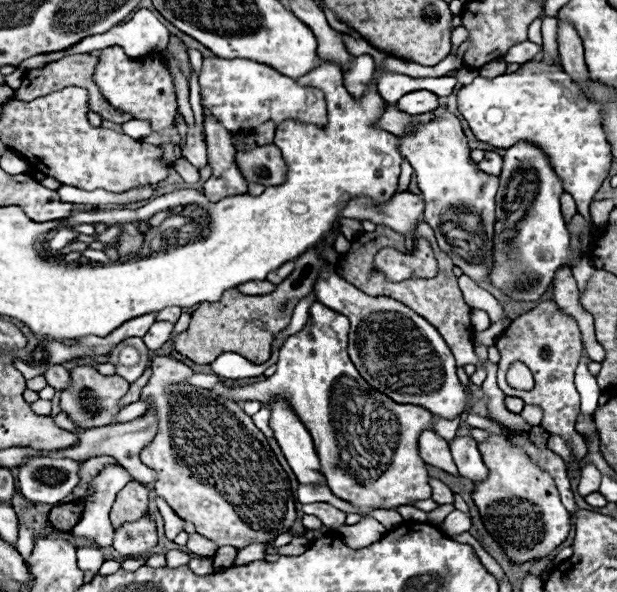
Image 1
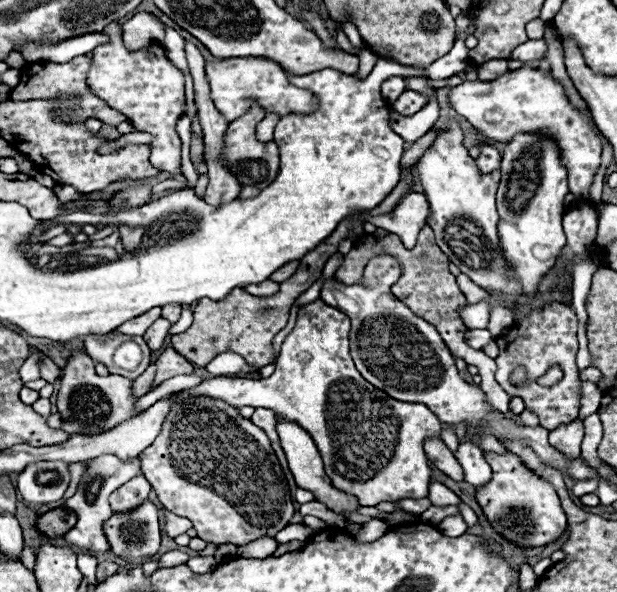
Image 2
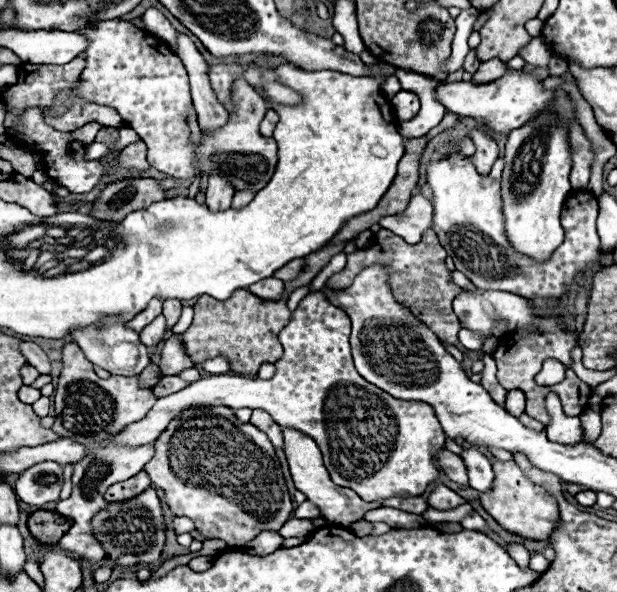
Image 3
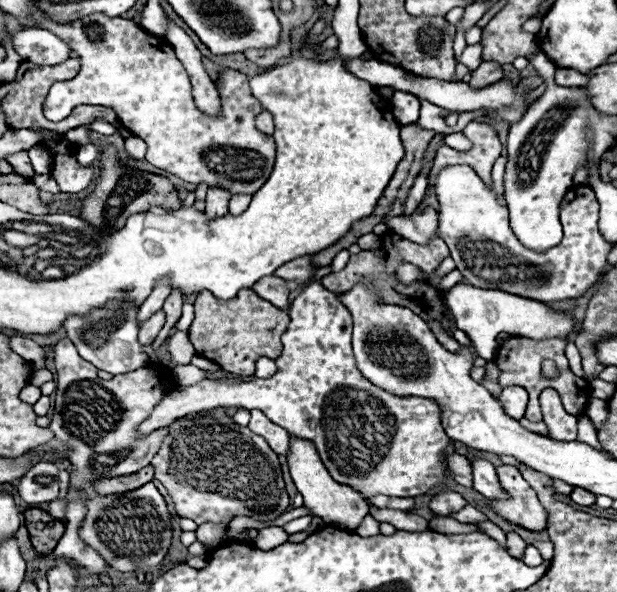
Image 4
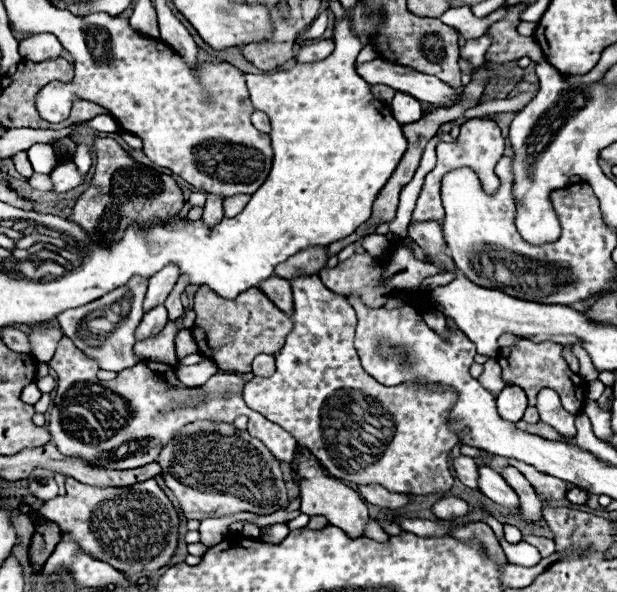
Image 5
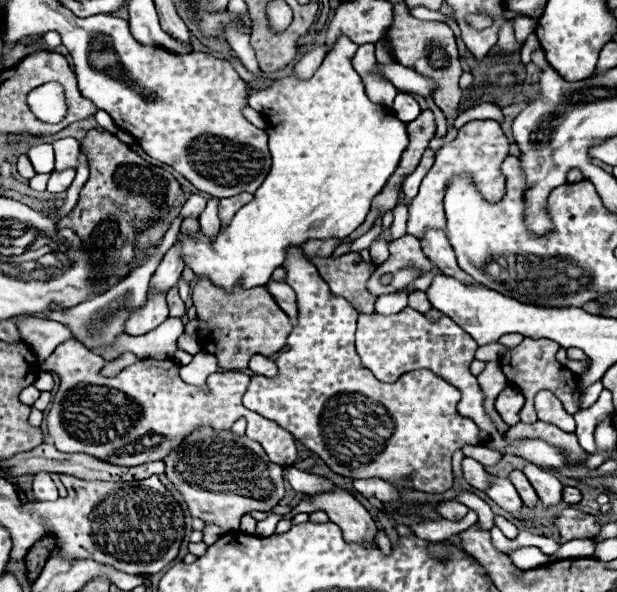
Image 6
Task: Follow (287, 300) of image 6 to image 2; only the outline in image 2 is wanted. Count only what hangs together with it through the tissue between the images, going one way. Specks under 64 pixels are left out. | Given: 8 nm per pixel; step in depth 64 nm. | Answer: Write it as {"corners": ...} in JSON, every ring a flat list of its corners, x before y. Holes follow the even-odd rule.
{"corners":[[264,280,262,284,248,284,244,290,254,296,274,296,280,290,280,284,272,280]]}

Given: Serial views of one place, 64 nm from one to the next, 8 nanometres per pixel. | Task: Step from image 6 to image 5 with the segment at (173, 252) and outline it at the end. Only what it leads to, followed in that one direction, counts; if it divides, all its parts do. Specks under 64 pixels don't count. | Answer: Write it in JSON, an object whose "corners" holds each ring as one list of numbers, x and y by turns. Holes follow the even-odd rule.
{"corners":[[166,264,162,270,158,270,158,272,150,278,148,294,146,294,146,300,144,300,144,312,150,310,154,304,166,300,166,296,168,296,170,290,174,288,178,276,180,276,178,266,176,266,176,264]]}

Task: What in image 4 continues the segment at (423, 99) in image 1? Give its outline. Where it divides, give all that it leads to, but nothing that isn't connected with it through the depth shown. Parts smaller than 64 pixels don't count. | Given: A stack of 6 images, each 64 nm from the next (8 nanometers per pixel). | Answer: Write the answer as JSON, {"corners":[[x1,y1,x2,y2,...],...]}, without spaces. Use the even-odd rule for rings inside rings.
{"corners":[[394,92,392,96,392,108,396,120,404,124,414,124,420,116,420,100,416,96,410,96,408,92]]}

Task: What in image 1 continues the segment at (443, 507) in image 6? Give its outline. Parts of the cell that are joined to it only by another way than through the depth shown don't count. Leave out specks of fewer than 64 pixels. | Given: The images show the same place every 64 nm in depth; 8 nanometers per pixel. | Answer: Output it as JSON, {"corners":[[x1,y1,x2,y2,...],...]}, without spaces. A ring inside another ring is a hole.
{"corners":[[430,478,430,486,432,486,432,500,436,504,454,504,454,494,444,482]]}

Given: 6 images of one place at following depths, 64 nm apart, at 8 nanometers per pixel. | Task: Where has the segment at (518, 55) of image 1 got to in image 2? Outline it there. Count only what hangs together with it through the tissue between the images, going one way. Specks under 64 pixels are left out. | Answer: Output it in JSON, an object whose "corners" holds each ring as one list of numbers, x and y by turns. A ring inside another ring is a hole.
{"corners":[[524,42,524,44,520,44,520,46,512,52,510,58,522,60,522,62,542,60,542,58,544,58,544,52,538,52,538,54,536,54,536,50,546,50,546,48,548,48,546,42],[532,50,534,50,534,52,532,52]]}

